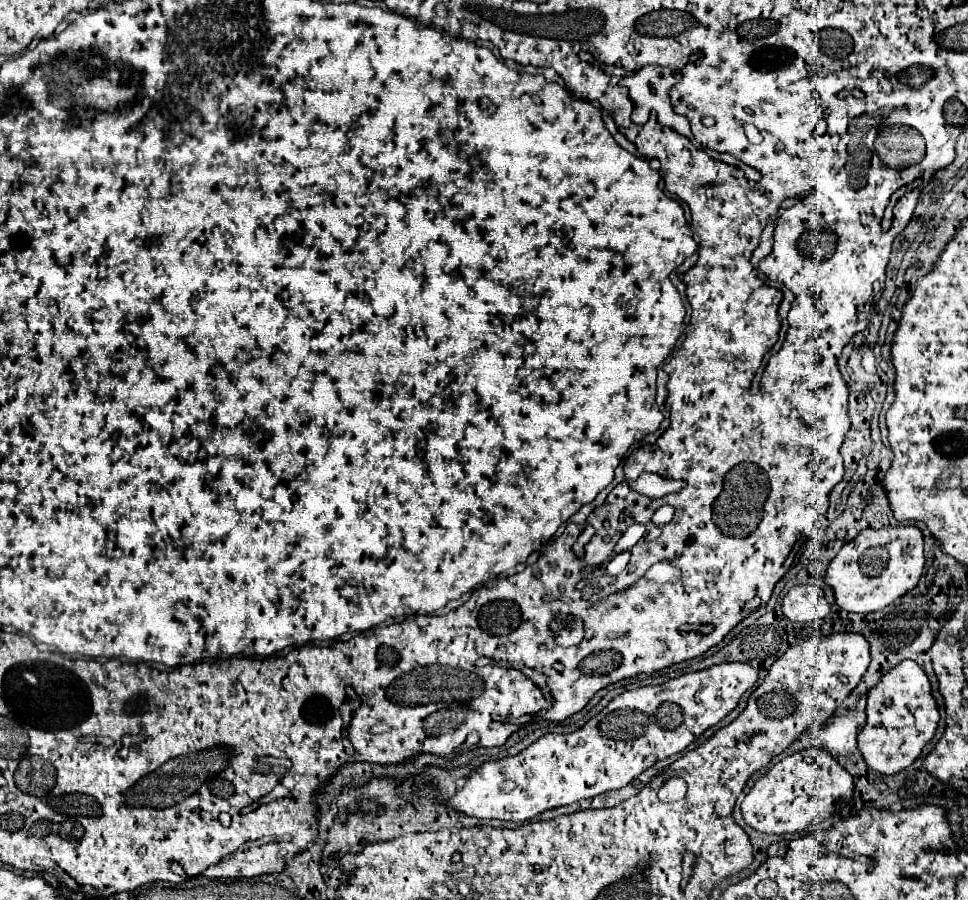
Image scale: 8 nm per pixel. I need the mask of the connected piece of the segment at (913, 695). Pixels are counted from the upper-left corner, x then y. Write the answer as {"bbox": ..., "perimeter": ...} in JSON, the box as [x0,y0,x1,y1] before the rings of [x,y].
{"bbox":[859,660,937,776],"perimeter":[[[903,660],[891,668],[869,692],[867,692],[867,724],[859,732],[859,748],[865,764],[885,776],[913,764],[923,746],[933,738],[937,730],[937,704],[931,696],[931,686],[925,672],[913,662]]]}

